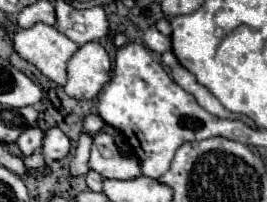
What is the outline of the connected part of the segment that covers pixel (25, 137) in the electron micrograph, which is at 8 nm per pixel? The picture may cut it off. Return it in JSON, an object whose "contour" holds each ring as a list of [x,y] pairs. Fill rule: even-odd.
{"contour":[[[32,124],[32,126],[28,126],[28,128],[20,134],[20,138],[18,138],[16,142],[18,142],[22,154],[28,156],[30,150],[40,150],[42,140],[44,140],[44,132],[42,132],[42,128],[40,128],[38,124]]]}

